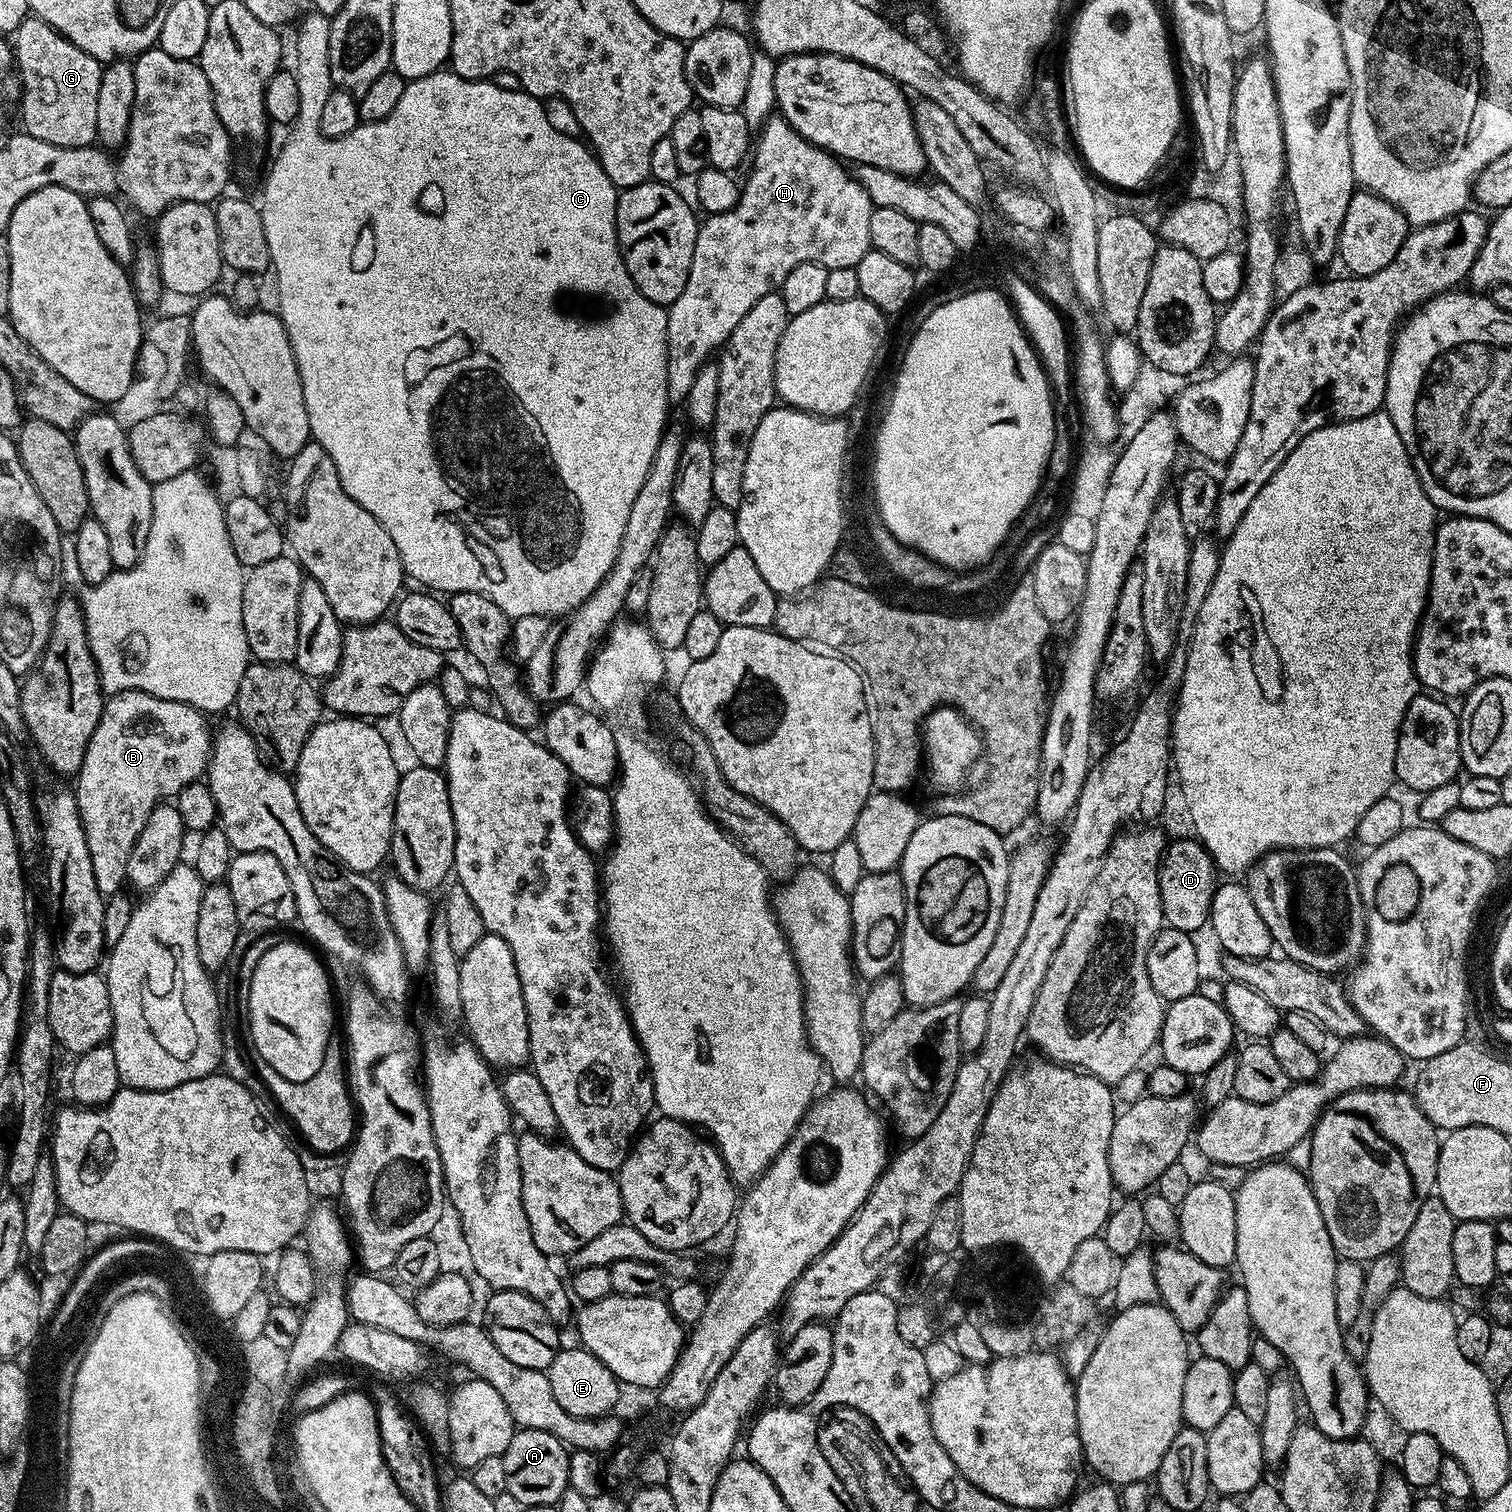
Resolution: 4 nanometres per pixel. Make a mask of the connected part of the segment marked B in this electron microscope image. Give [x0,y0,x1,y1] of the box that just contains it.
[74,688,213,898]

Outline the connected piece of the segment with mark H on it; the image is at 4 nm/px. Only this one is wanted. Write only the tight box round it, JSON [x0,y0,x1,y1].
[666,114,874,401]

